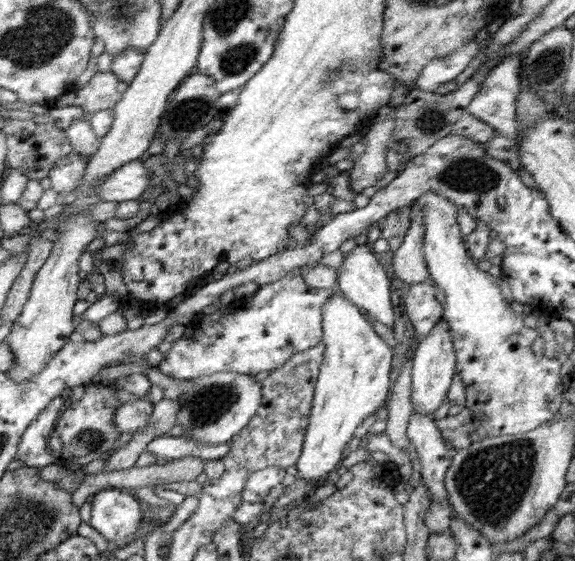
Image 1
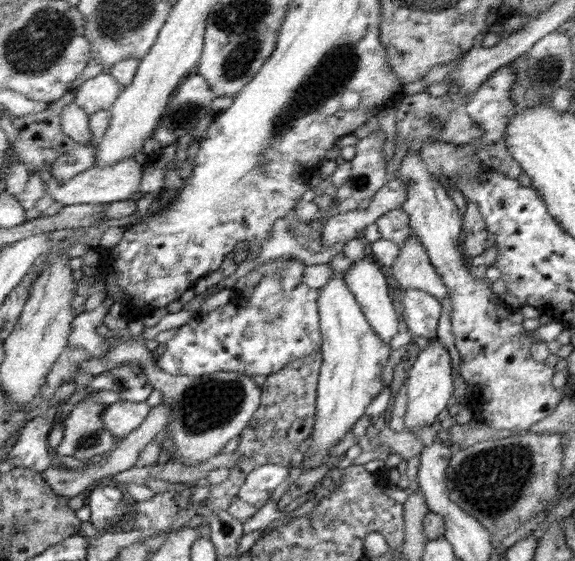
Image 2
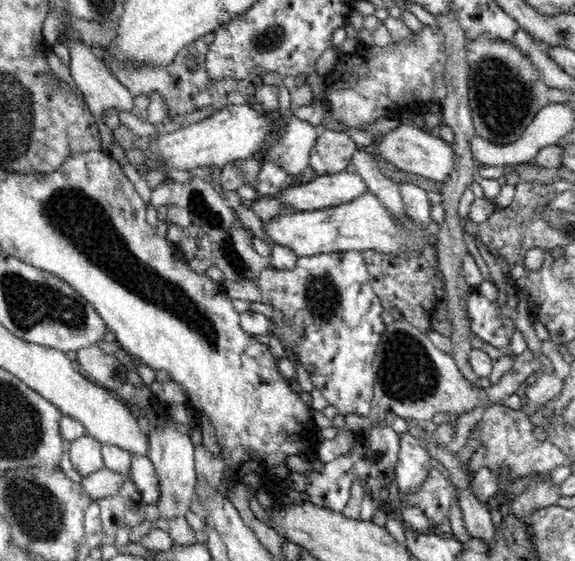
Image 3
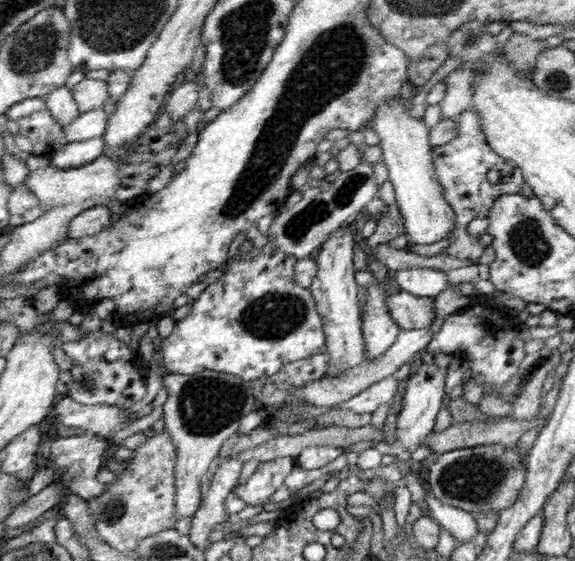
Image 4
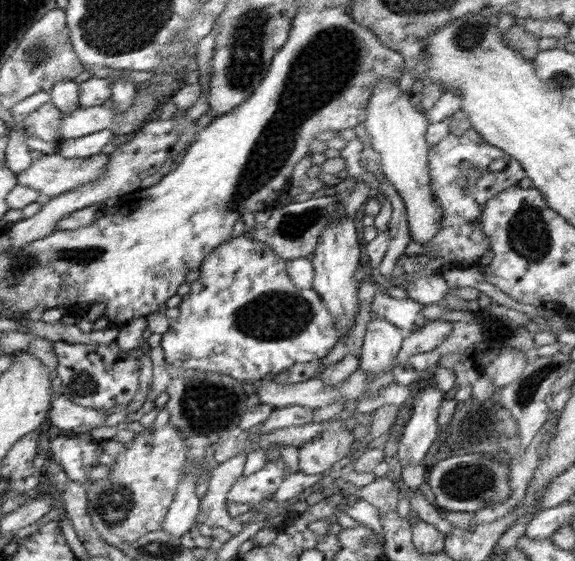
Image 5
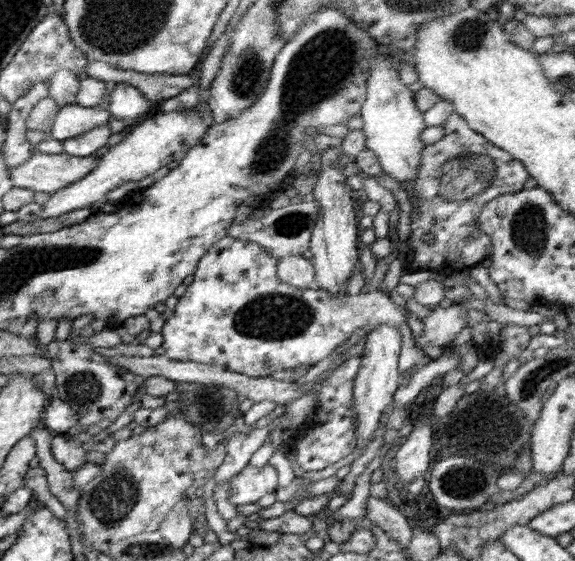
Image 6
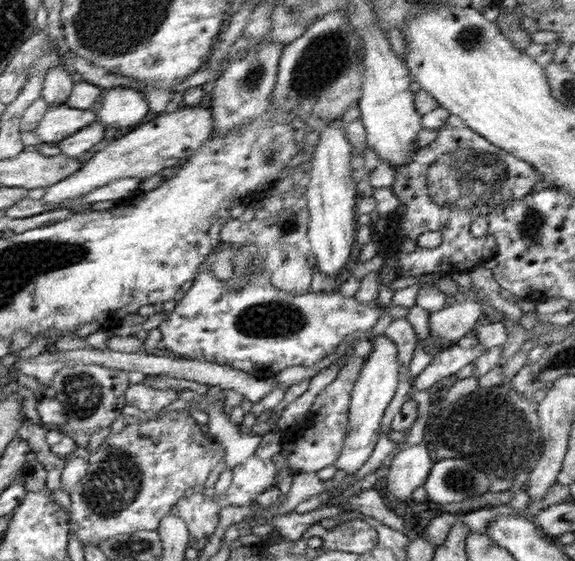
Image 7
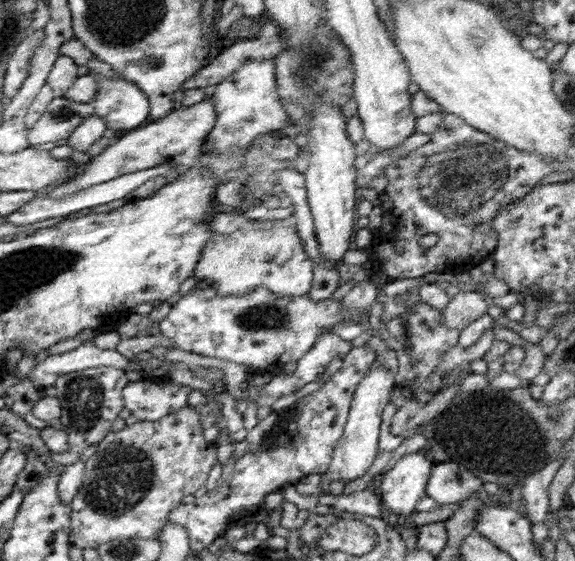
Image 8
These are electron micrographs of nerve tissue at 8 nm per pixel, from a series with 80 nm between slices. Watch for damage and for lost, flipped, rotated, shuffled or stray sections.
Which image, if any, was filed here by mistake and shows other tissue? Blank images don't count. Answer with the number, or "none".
none

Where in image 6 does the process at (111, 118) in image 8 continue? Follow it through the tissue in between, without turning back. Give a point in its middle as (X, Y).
(125, 101)

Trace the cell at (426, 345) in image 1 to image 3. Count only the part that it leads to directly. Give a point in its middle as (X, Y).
(413, 150)

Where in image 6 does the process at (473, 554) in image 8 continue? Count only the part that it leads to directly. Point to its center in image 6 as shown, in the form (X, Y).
(496, 556)

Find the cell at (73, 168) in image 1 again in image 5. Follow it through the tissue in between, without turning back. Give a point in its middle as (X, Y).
(79, 148)

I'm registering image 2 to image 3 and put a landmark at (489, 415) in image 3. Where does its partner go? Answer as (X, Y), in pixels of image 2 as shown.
(169, 492)

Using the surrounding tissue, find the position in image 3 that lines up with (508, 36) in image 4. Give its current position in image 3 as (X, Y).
(59, 43)

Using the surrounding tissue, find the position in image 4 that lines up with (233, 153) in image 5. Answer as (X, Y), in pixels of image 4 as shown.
(236, 153)

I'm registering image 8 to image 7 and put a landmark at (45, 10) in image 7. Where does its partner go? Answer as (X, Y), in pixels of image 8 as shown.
(51, 1)

